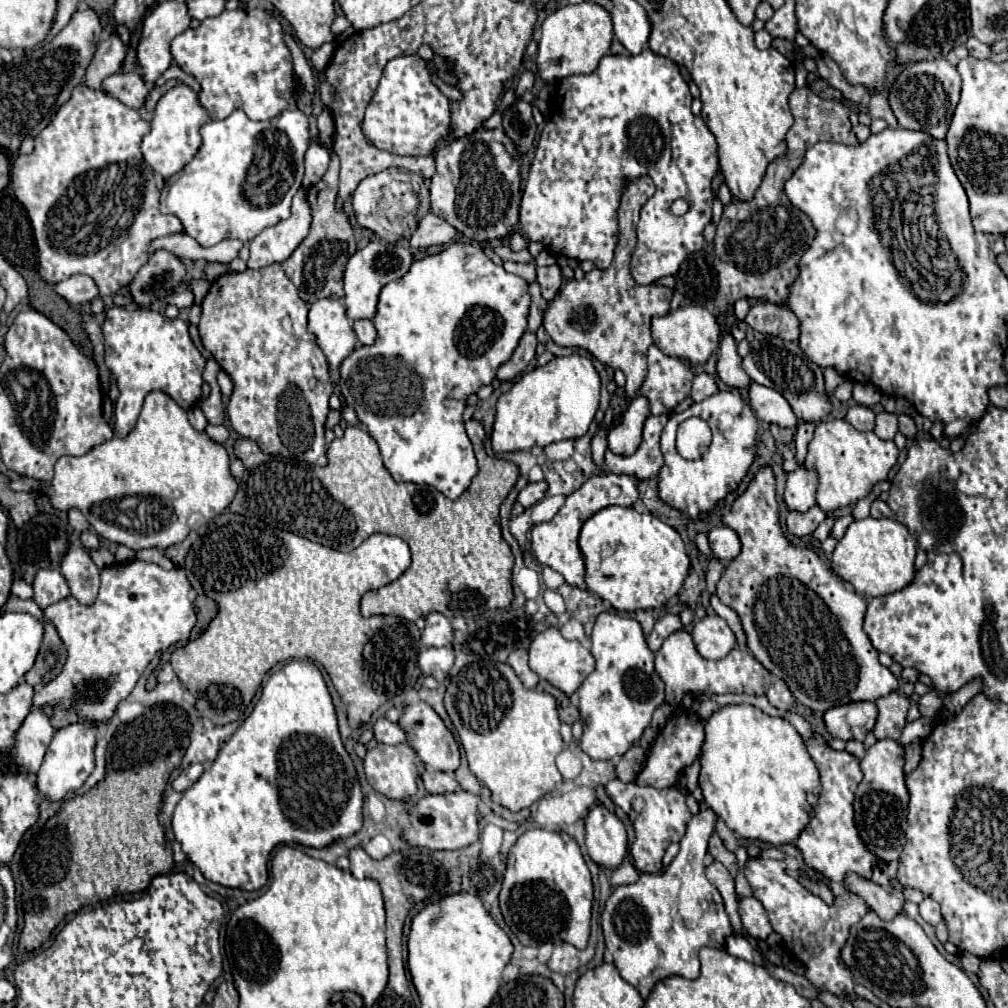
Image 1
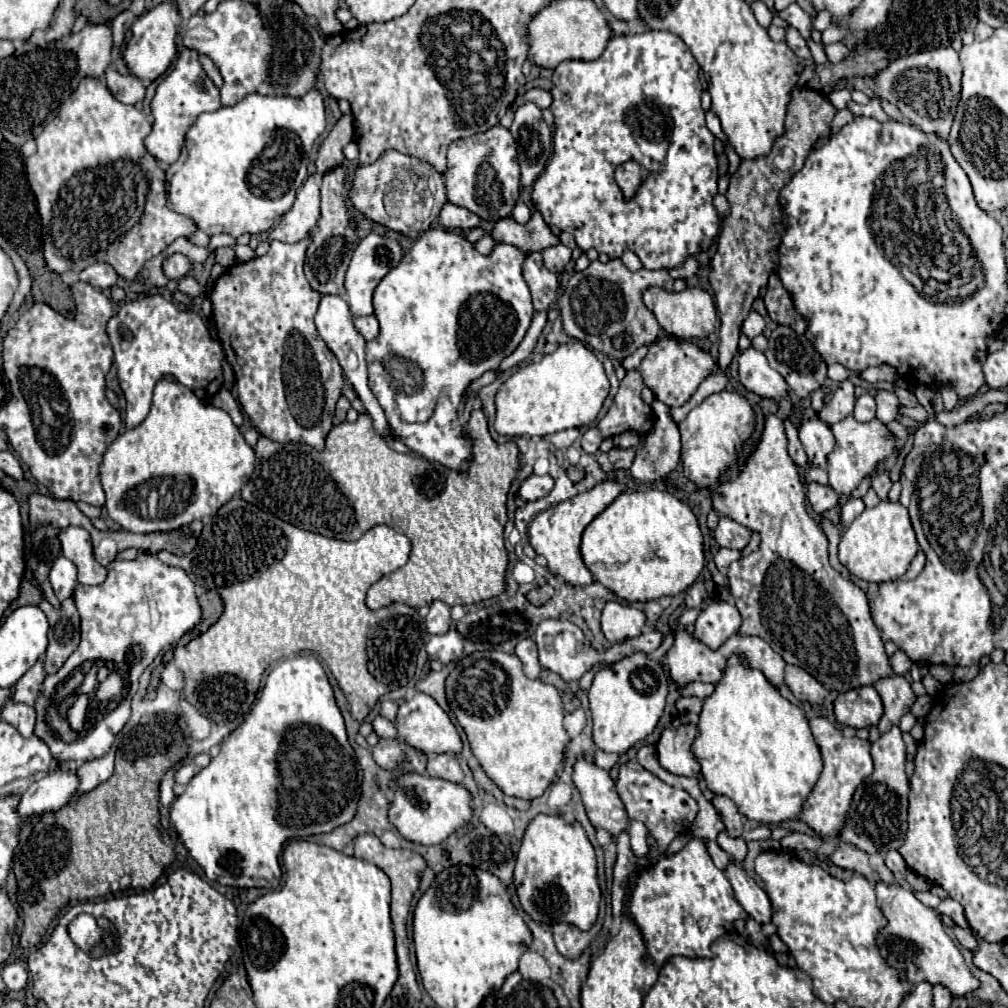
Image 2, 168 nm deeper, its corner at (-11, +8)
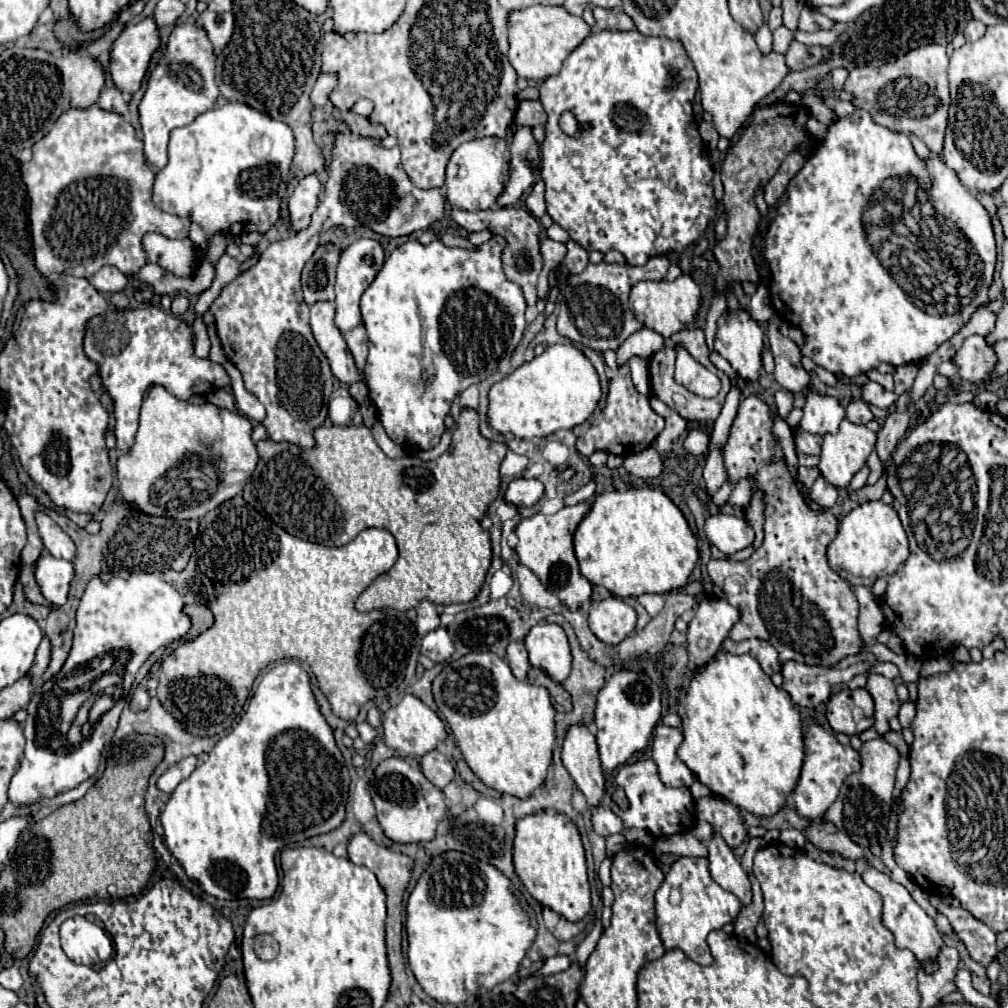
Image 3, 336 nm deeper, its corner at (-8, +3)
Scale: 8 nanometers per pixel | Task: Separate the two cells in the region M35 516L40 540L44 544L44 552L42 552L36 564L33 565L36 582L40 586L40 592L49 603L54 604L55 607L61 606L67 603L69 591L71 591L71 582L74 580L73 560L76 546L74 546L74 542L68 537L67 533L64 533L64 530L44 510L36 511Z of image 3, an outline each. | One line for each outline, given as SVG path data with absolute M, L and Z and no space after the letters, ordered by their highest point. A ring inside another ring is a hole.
M44 510L36 511L35 516L40 540L44 544L44 551L52 557L73 561L76 546L74 546L74 542L68 537L67 533L64 533L64 530Z
M44 551L33 566L40 592L47 601L55 607L67 603L71 582L75 576L73 561L52 557Z

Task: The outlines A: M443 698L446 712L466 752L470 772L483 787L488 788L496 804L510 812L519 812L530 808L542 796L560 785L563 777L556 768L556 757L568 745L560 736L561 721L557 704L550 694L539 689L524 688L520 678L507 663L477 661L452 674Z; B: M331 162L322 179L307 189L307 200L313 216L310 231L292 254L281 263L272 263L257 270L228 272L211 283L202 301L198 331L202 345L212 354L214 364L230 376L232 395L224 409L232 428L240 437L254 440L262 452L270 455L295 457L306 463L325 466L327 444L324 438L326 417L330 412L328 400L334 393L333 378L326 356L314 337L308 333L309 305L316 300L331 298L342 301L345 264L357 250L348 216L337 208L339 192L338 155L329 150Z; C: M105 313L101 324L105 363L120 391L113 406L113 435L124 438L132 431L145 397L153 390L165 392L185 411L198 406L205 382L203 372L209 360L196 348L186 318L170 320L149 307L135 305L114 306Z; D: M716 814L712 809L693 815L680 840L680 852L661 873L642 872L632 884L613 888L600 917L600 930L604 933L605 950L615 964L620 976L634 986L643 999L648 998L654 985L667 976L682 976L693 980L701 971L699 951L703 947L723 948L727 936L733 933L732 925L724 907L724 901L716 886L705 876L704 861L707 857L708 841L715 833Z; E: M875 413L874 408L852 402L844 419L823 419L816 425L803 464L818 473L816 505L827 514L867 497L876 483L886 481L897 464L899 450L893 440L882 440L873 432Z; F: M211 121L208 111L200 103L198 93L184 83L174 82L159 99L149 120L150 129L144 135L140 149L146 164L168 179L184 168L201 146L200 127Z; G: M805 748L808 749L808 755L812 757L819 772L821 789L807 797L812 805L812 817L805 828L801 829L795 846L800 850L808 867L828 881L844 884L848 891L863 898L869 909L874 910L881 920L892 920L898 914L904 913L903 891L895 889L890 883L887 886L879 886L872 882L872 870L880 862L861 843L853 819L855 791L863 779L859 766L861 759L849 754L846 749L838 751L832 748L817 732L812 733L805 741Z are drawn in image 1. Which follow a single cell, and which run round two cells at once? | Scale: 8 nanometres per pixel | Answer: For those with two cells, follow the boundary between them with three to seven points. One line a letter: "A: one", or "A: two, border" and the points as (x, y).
A: one
B: two, border (281, 263), (283, 272), (292, 282), (297, 293), (309, 304)
C: one
D: one
E: two, border (844, 419), (860, 431), (872, 431)
F: one
G: two, border (870, 878), (849, 872), (842, 882)

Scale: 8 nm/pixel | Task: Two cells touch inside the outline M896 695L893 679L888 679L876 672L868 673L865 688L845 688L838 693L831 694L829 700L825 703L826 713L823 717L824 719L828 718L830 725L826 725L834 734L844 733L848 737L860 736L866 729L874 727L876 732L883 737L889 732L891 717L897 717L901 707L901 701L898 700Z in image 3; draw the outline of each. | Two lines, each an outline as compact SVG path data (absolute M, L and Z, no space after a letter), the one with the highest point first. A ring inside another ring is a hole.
M874 673L867 674L865 689L874 700L874 729L883 737L889 732L891 717L897 717L901 701L896 696L893 679Z
M865 688L842 689L831 694L826 704L824 719L834 734L844 733L848 737L860 736L874 726L874 700Z

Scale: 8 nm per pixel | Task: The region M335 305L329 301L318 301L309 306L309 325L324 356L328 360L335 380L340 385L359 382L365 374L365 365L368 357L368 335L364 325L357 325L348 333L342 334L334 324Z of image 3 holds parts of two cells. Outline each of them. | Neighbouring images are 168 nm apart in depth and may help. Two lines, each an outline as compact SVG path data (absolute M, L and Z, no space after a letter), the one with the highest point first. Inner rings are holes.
M318 301L309 306L309 325L324 356L328 360L335 380L340 385L359 382L363 375L356 368L346 340L334 324L335 305L329 301Z
M357 325L348 333L343 334L352 358L354 358L356 368L362 375L365 374L365 365L368 357L368 335L364 325Z

